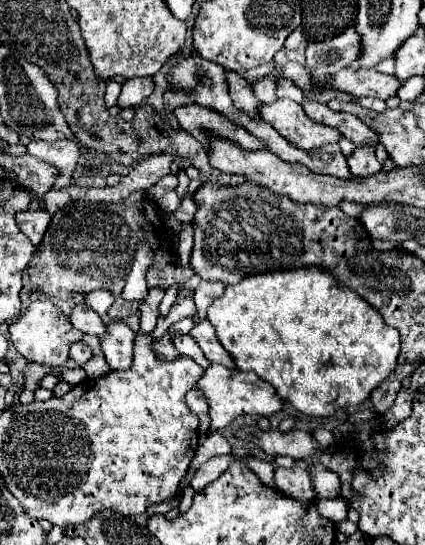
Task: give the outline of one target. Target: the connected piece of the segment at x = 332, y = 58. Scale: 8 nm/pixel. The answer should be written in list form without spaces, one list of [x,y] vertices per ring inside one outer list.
[[[348,27],[344,33],[320,41],[310,43],[306,49],[306,67],[312,71],[316,79],[324,79],[342,67],[348,67],[360,57],[360,35],[356,35],[354,27]]]

